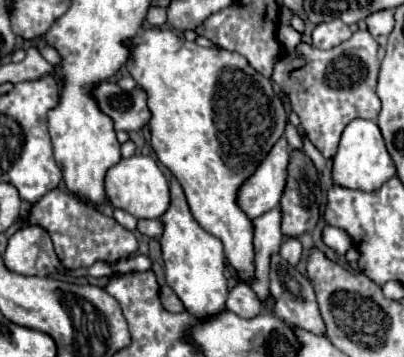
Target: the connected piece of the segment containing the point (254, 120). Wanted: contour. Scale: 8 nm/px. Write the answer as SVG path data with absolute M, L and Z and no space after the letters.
M149 28L149 30L143 30L141 32L141 42L139 42L139 34L133 38L131 46L131 56L129 56L129 62L131 66L125 64L127 72L133 76L133 80L139 84L141 90L145 90L147 94L147 106L149 106L149 112L151 112L151 118L149 118L149 132L151 132L151 146L159 158L159 162L163 166L167 166L171 170L171 174L177 178L177 182L183 186L183 192L187 196L187 202L189 202L189 208L195 216L195 220L201 224L203 230L207 230L209 234L217 236L221 242L223 242L223 248L225 248L225 256L227 256L227 262L241 274L241 278L245 282L251 282L251 270L253 270L253 224L251 220L243 214L243 210L239 208L237 204L237 190L239 186L255 172L255 168L259 166L259 162L269 154L269 150L273 148L273 144L283 136L283 128L285 128L285 122L287 122L287 112L285 112L285 106L283 102L277 98L275 90L273 90L273 84L269 78L265 78L263 74L259 74L249 62L247 58L243 58L241 54L237 52L229 52L229 50L215 50L215 48L203 48L195 42L189 42L185 40L183 36L175 34L173 30L161 30L161 28Z

